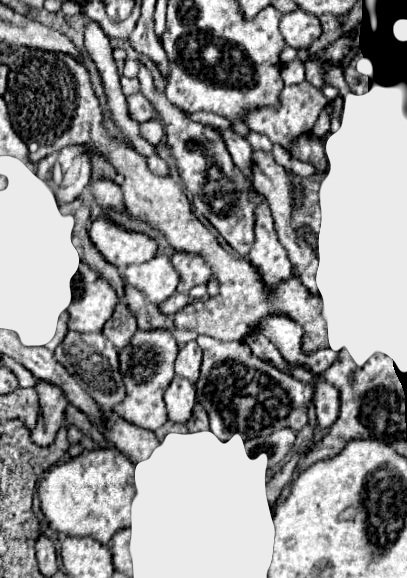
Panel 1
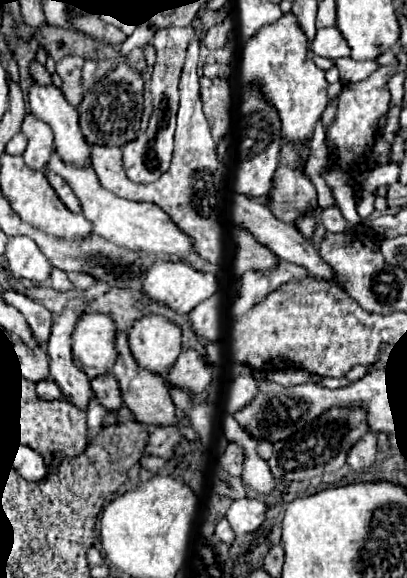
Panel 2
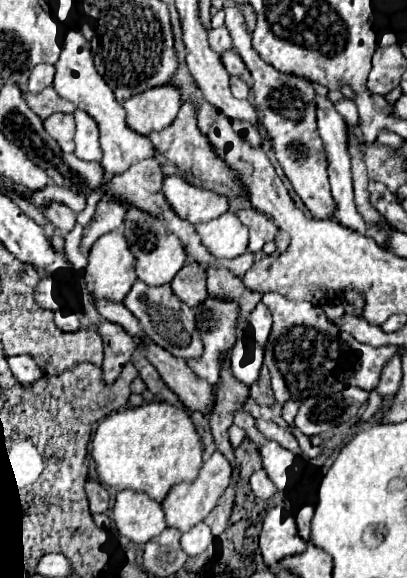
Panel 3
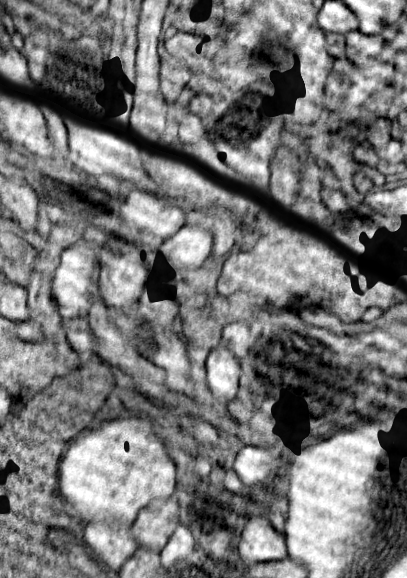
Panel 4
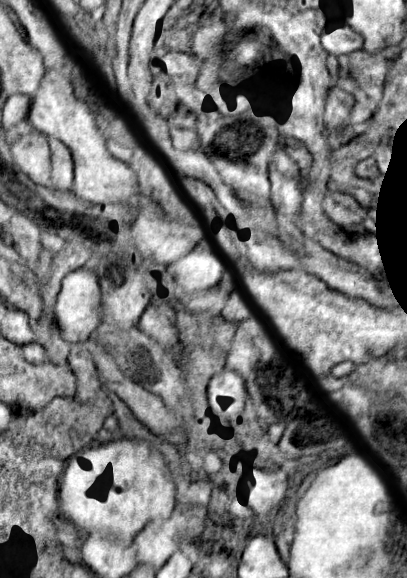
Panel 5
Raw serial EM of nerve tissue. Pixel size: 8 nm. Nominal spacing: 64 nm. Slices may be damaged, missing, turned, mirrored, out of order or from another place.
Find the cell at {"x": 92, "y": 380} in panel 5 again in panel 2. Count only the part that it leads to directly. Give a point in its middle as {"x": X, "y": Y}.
{"x": 107, "y": 392}

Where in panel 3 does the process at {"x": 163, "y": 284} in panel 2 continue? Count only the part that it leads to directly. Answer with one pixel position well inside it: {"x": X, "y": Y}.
{"x": 197, "y": 207}

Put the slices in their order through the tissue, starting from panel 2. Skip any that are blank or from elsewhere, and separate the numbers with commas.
2, 4, 5, 3, 1

